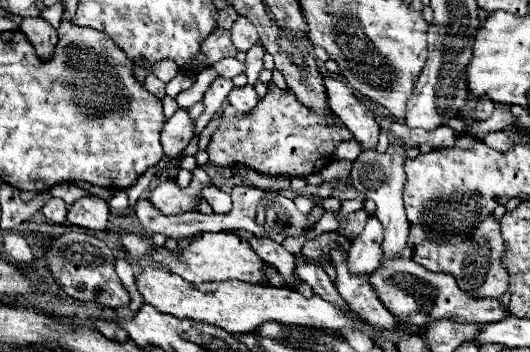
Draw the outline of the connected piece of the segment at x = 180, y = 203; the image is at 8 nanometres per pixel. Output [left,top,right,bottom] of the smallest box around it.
[149,166,215,214]

